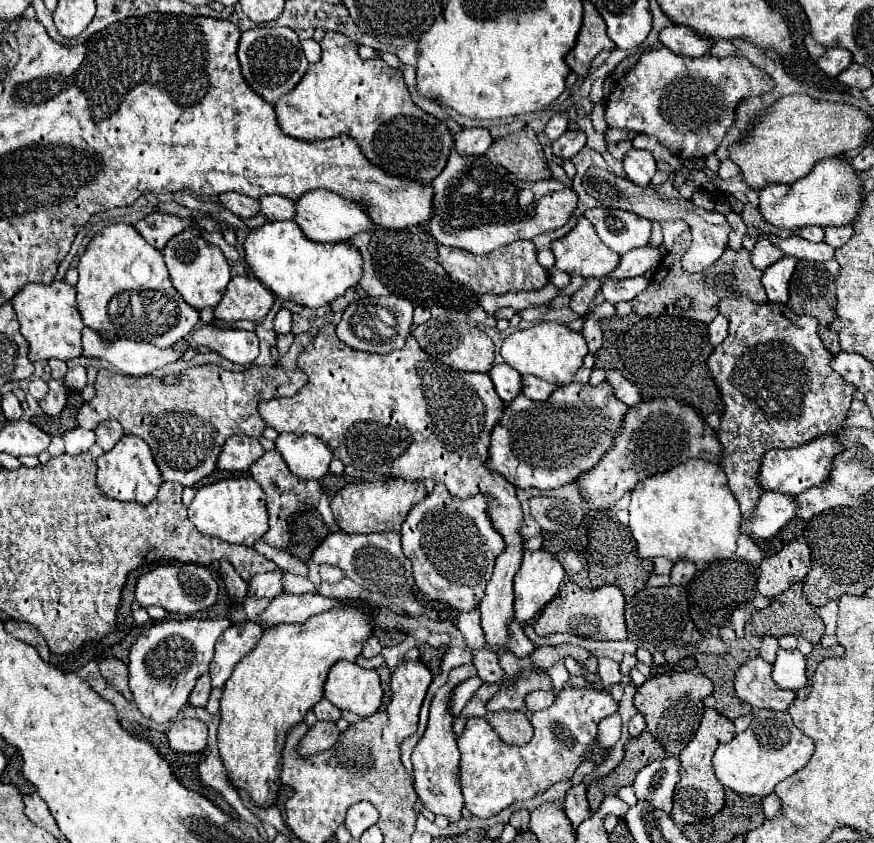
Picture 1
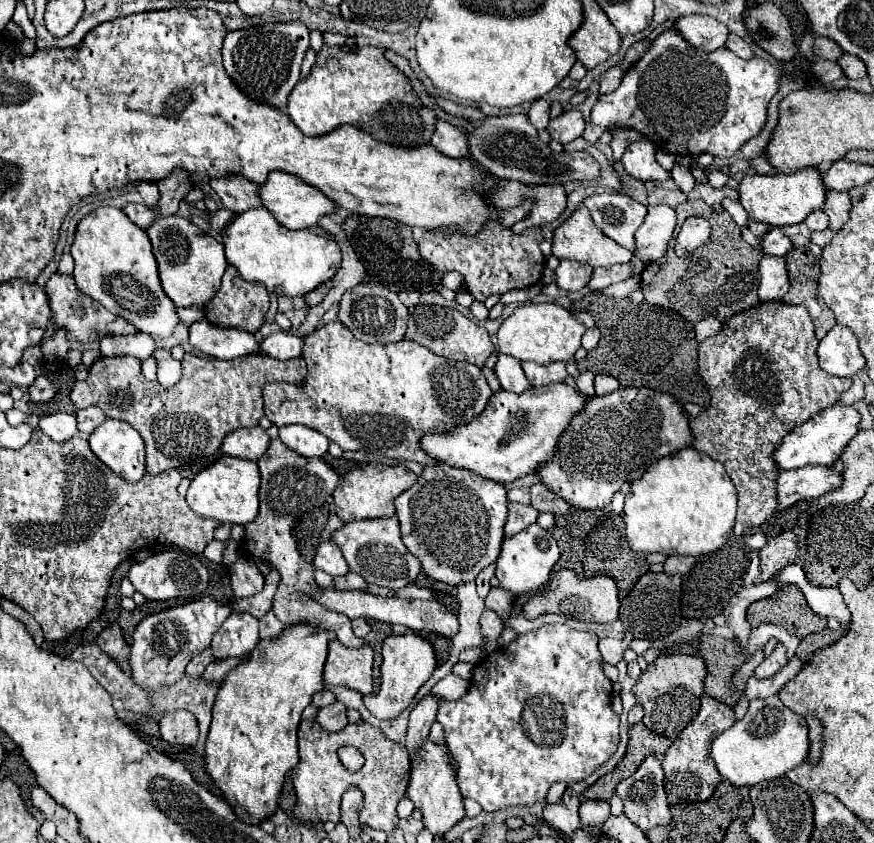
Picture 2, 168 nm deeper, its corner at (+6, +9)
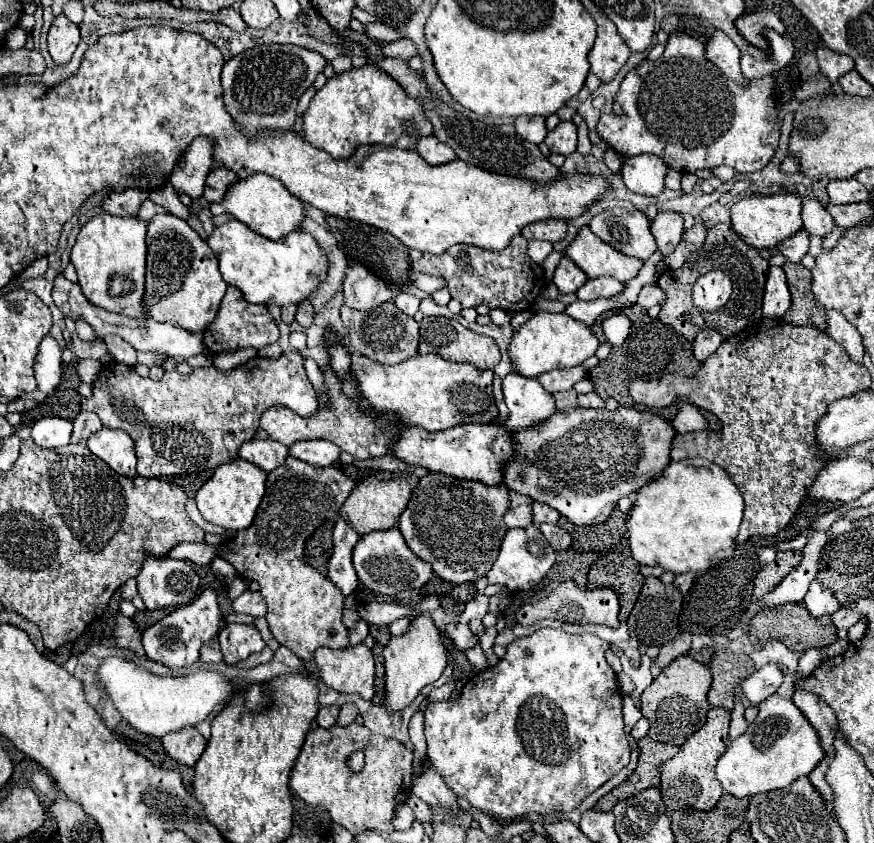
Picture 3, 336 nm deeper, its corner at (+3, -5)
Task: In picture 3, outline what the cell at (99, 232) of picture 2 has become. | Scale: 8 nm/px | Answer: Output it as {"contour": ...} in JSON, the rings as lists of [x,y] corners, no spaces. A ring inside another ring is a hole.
{"contour":[[[110,214],[94,216],[78,234],[72,248],[72,264],[78,272],[78,284],[88,302],[124,316],[148,320],[144,308],[144,276],[146,276],[146,222],[136,218],[120,218]]]}

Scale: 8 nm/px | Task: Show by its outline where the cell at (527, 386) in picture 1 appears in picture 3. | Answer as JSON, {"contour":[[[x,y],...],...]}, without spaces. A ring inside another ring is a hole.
{"contour":[[[574,366],[574,368],[566,368],[566,370],[552,370],[552,372],[540,374],[536,380],[546,388],[546,392],[556,394],[556,392],[562,392],[562,390],[570,390],[584,376],[586,376],[584,368]]]}

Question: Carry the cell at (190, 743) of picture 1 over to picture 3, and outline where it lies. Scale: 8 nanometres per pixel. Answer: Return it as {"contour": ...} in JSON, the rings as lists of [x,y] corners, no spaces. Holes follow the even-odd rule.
{"contour":[[[182,728],[162,738],[162,744],[170,758],[186,766],[194,766],[206,748],[206,740],[196,728]]]}

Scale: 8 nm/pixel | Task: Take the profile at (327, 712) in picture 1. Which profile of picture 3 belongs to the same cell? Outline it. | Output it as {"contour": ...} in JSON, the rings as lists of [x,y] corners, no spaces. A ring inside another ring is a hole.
{"contour":[[[322,706],[316,716],[316,722],[322,728],[330,728],[330,726],[334,726],[336,718],[338,718],[338,706]]]}

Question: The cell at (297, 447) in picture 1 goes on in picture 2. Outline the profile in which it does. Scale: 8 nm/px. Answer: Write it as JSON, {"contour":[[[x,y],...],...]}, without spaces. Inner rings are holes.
{"contour":[[[291,424],[279,428],[279,438],[295,452],[299,452],[305,458],[319,458],[327,452],[329,448],[329,438],[323,436],[321,432],[301,426],[301,424]]]}

